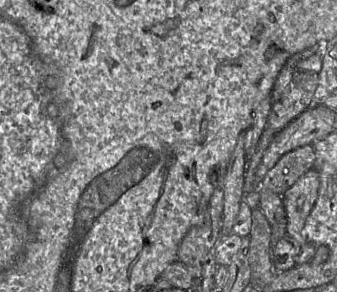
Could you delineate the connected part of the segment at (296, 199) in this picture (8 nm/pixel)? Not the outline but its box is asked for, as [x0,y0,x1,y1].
[282,168,319,246]

